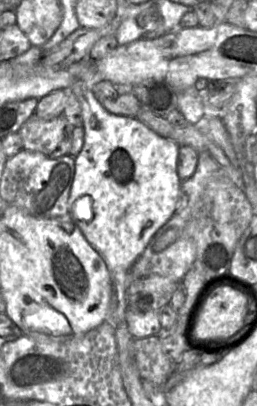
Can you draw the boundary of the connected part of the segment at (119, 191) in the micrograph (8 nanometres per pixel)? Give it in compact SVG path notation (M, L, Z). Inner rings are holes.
M75 80L74 83L70 86L68 89L69 92L74 94L78 100L78 102L81 105L82 109L82 126L84 128L84 144L79 152L79 154L75 158L75 173L74 178L70 190L70 195L67 202L67 208L68 208L68 216L72 219L72 221L75 223L75 225L80 229L83 236L87 240L87 242L97 251L97 253L101 256L101 258L104 260L106 267L108 269L109 275L110 275L110 283L111 283L111 290L112 290L112 278L119 278L120 284L125 284L125 287L127 289L127 273L131 269L131 266L134 264L134 262L137 260L137 258L143 253L145 250L147 244L150 242L153 235L164 225L166 222L172 217L174 214L176 207L178 205L179 197L180 197L180 188L182 181L180 180L178 173L177 173L177 163L178 163L178 155L179 155L179 145L176 144L174 141L165 139L152 131L150 128L148 128L146 125L141 123L139 120L137 120L135 117L127 117L127 116L120 116L120 115L114 115L109 113L102 105L101 103L95 98L92 90L92 85L90 83L85 83L83 80Z

